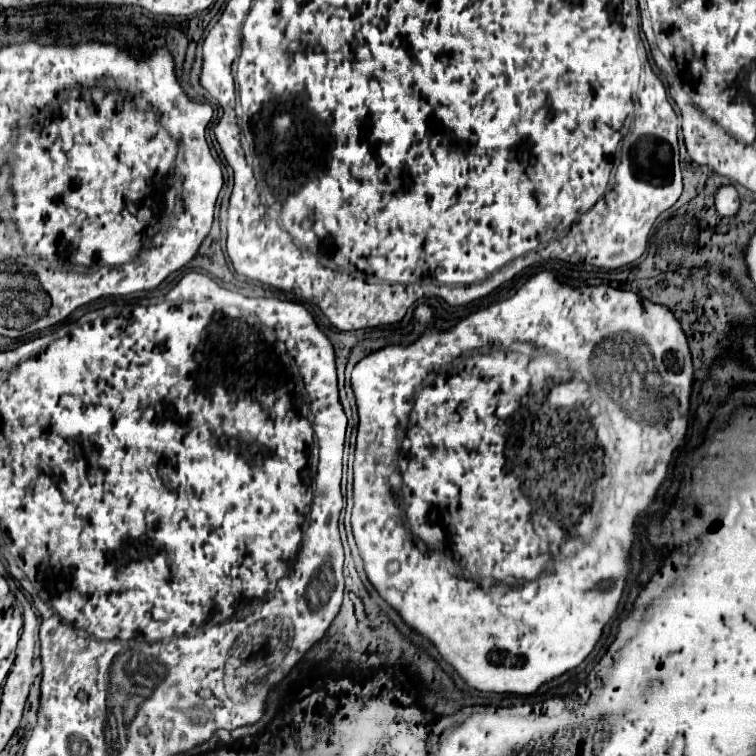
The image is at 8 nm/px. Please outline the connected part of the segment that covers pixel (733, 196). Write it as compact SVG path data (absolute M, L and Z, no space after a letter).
M722 186L716 192L716 210L724 218L732 218L732 216L738 214L738 210L740 210L740 198L738 198L734 186Z

